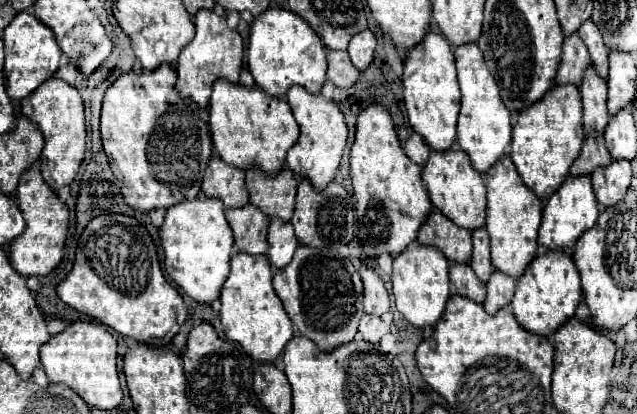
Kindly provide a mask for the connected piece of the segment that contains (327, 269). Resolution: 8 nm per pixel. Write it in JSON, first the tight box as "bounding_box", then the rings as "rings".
{"bounding_box":[273,247,365,351],"rings":[[[297,247],[293,261],[285,269],[275,271],[273,287],[295,331],[317,343],[319,351],[333,351],[355,339],[359,319],[365,315],[361,303],[363,283],[349,261],[335,259],[319,249]]]}

